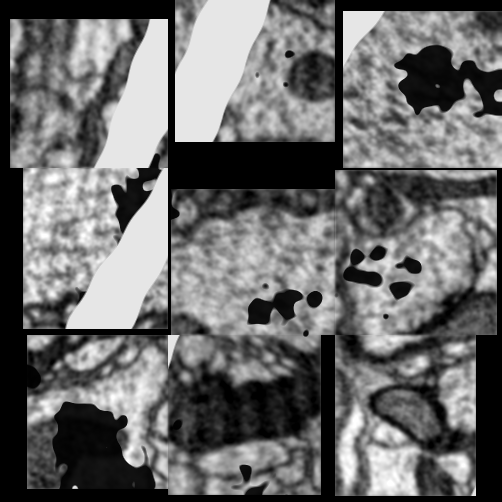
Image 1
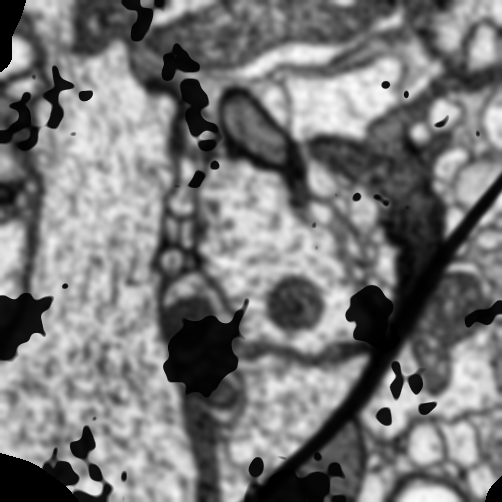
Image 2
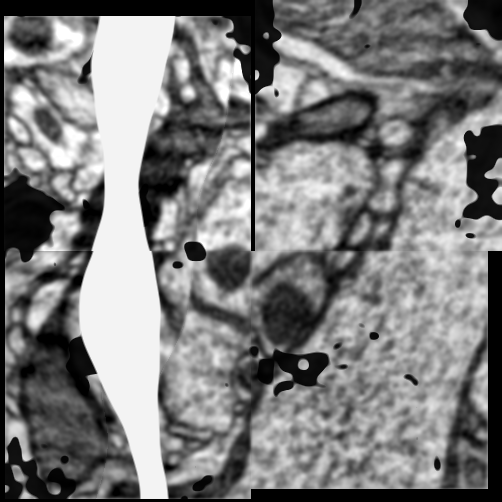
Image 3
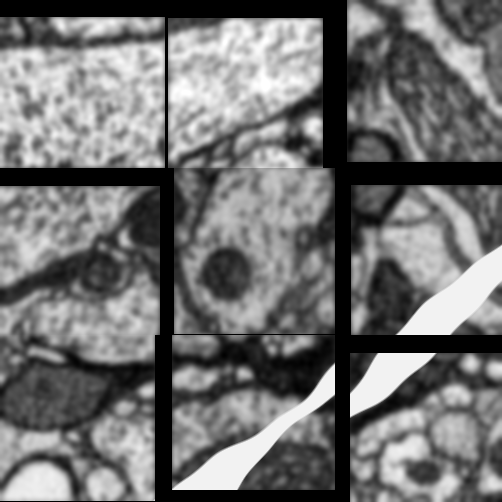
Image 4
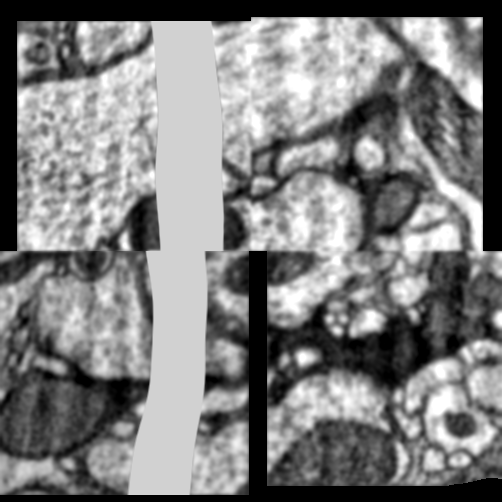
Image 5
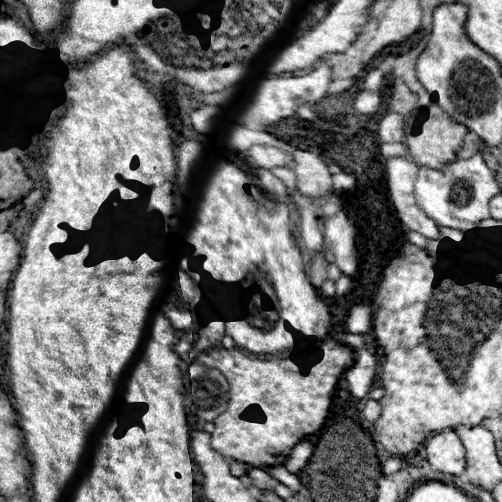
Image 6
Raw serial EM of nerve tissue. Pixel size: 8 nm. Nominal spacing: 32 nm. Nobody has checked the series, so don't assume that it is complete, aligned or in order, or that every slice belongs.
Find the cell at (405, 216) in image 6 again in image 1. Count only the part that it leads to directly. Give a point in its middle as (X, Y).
(252, 458)

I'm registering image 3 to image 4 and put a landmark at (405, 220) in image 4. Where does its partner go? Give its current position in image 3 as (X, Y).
(303, 96)

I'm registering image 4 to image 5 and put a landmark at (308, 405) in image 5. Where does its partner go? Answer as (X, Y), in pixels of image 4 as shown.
(237, 412)

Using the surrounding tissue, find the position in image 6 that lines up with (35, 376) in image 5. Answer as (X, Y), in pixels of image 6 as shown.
(305, 473)

